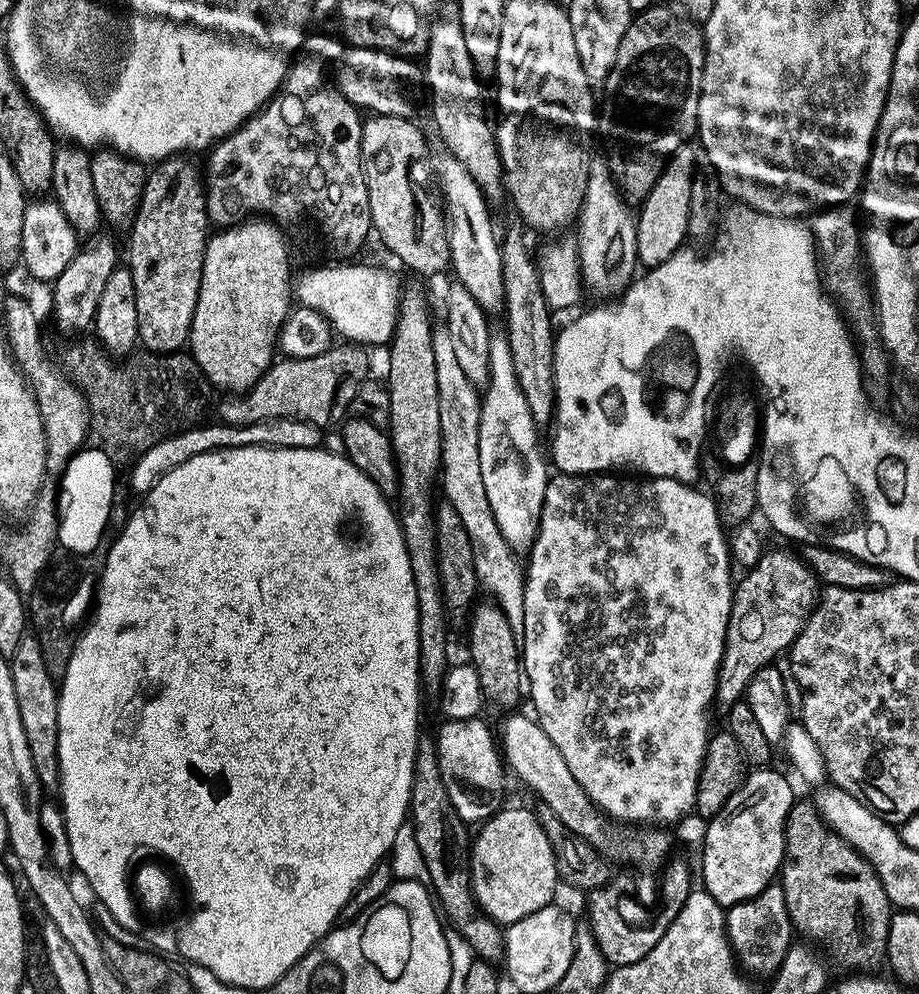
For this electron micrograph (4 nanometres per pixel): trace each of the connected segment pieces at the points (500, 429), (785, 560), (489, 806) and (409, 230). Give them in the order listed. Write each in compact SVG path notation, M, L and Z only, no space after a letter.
M493 339L490 370L492 377L486 385L480 409L482 479L494 518L506 542L522 554L531 549L540 532L544 499L550 483L550 464L545 455L543 458L540 454L540 436L536 433L539 432L538 426L530 414L526 394L522 394L507 339Z
M792 552L766 554L758 566L735 585L732 622L728 627L725 663L736 672L744 672L745 681L753 680L762 669L775 665L780 655L791 649L802 634L818 603L818 579L815 572Z
M484 718L444 722L440 728L438 763L440 777L444 780L450 802L461 819L469 825L476 826L481 822L489 821L505 807L504 772L506 774L506 764L502 759L497 737L495 735L492 737L492 732L488 729Z
M377 115L365 121L362 138L364 173L375 235L406 267L430 278L451 269L452 251L441 205L420 199L414 188L412 164L414 156L422 152L424 136L412 122L407 117Z

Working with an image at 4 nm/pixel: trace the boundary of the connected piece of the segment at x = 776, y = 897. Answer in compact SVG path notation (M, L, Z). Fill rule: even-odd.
M773 882L762 894L727 909L728 939L738 957L738 963L749 977L771 978L779 972L782 962L794 947L794 929L790 918L790 906L786 906L786 894L779 883Z

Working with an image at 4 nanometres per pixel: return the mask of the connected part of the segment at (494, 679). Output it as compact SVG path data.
M495 602L475 605L470 617L472 628L472 660L476 673L480 675L480 685L484 687L485 697L500 708L516 710L520 695L526 692L526 677L522 663L522 644L511 628L506 614Z

